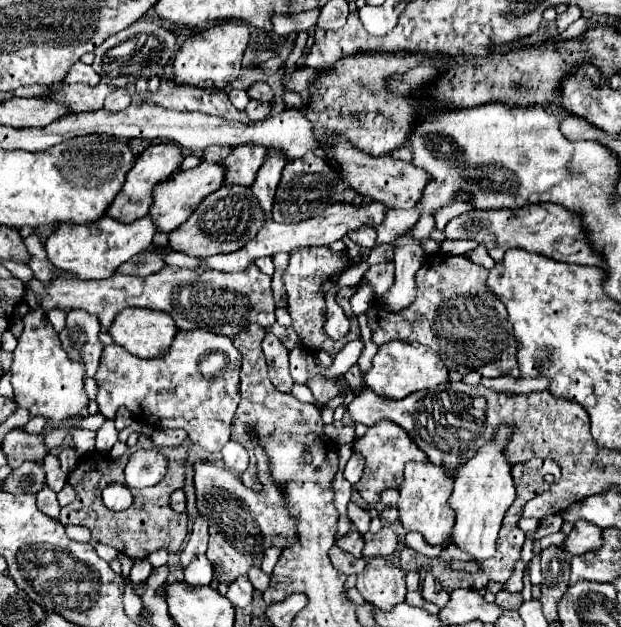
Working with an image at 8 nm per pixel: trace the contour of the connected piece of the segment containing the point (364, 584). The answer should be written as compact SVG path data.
M371 558L357 576L357 590L365 602L389 610L405 600L405 574L389 558Z

